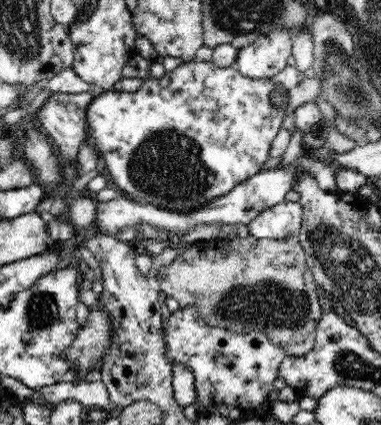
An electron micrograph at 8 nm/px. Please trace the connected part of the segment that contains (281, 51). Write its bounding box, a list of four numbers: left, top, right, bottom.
[236,27,292,78]

